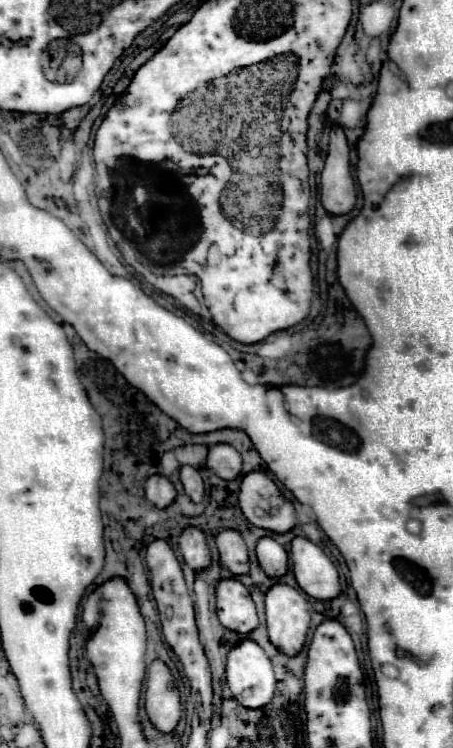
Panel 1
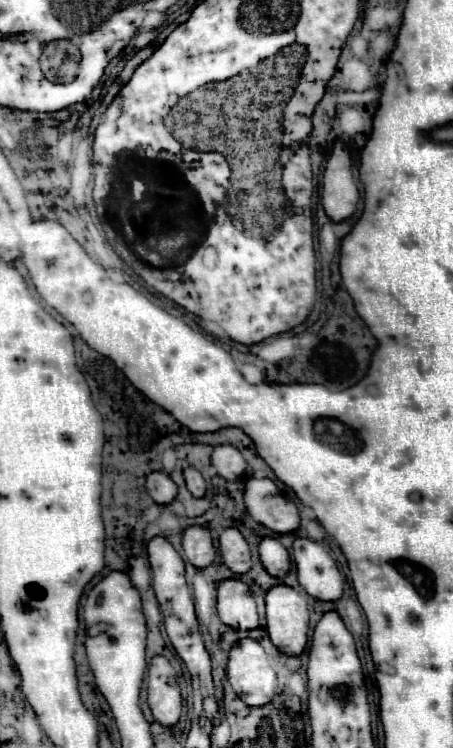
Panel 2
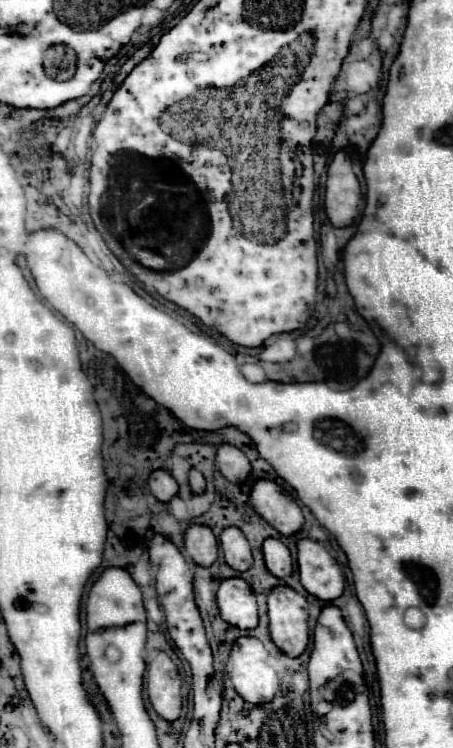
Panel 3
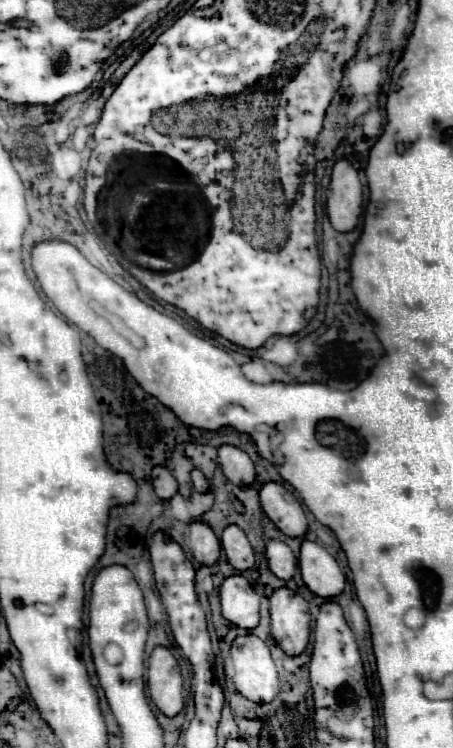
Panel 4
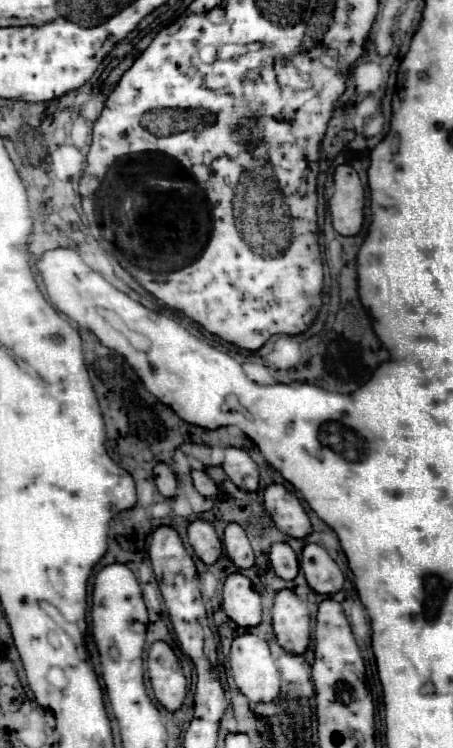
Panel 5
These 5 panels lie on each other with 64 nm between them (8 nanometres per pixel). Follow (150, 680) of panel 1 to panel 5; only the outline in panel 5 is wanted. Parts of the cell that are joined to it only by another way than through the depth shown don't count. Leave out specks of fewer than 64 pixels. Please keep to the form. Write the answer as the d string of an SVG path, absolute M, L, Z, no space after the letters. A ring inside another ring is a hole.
M154 642L148 650L148 674L158 702L174 712L186 696L186 678L174 650L166 642Z

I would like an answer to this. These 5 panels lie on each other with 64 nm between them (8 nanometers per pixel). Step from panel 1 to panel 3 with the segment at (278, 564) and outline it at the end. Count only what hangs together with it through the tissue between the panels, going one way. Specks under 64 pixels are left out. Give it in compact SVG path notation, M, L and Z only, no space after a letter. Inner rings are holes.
M268 538L262 546L262 552L264 552L264 562L266 562L266 568L276 576L276 578L286 578L290 576L294 564L292 564L292 556L290 556L290 550L286 544L282 544L280 540L276 538Z

